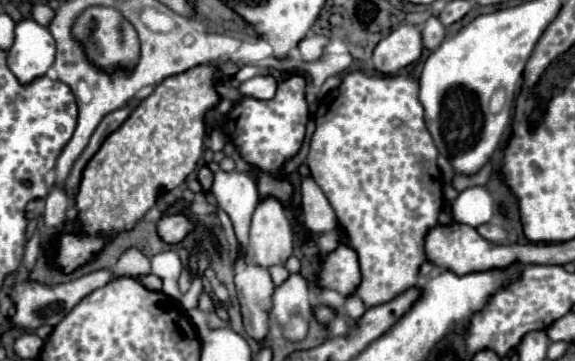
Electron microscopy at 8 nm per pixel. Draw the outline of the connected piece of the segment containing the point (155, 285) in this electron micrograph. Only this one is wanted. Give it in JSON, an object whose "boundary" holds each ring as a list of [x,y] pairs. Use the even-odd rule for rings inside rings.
{"boundary":[[[147,273],[147,275],[133,275],[133,279],[137,281],[137,283],[141,283],[143,287],[147,287],[149,291],[161,291],[161,287],[163,287],[163,281],[161,281],[161,277],[157,277],[155,273]]]}

